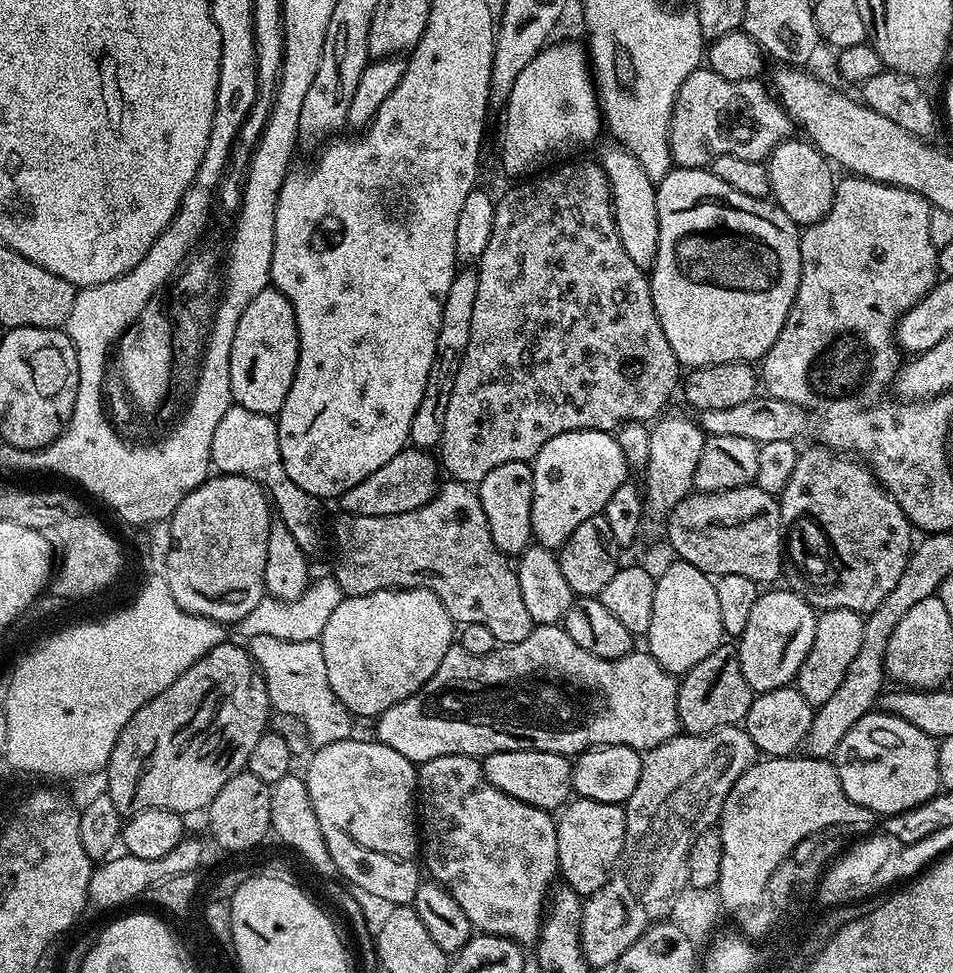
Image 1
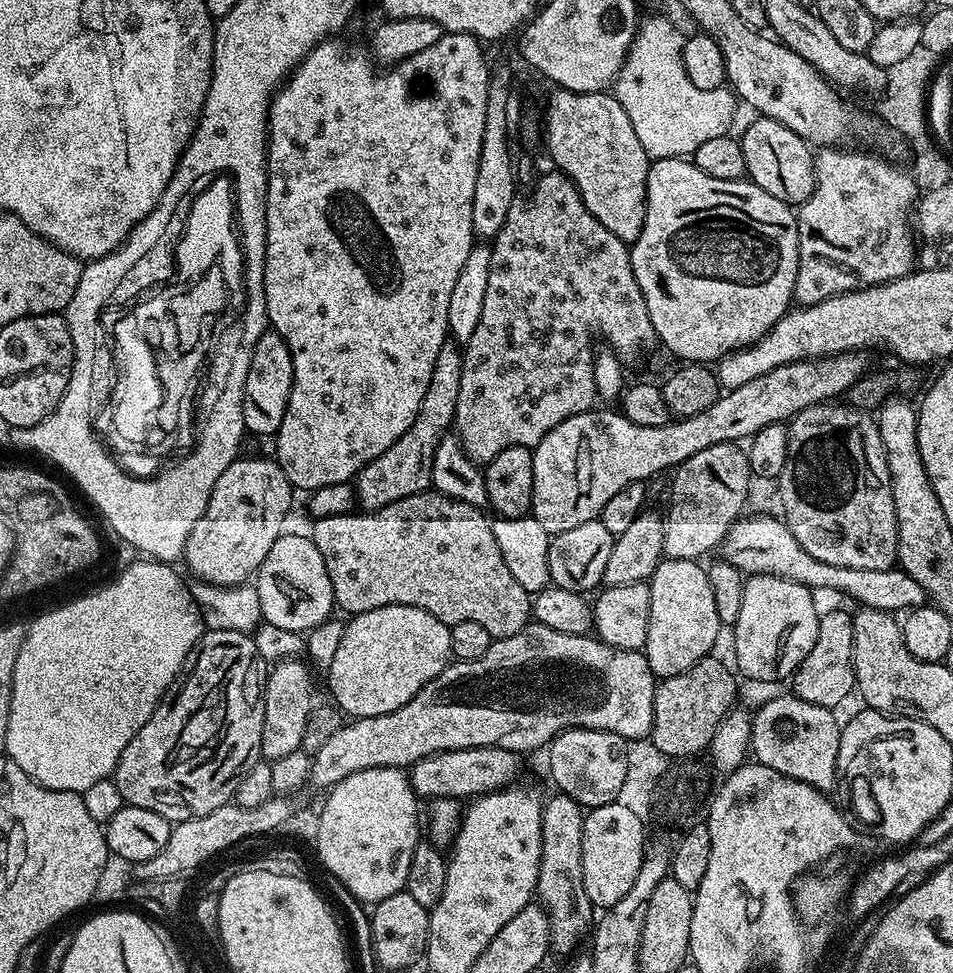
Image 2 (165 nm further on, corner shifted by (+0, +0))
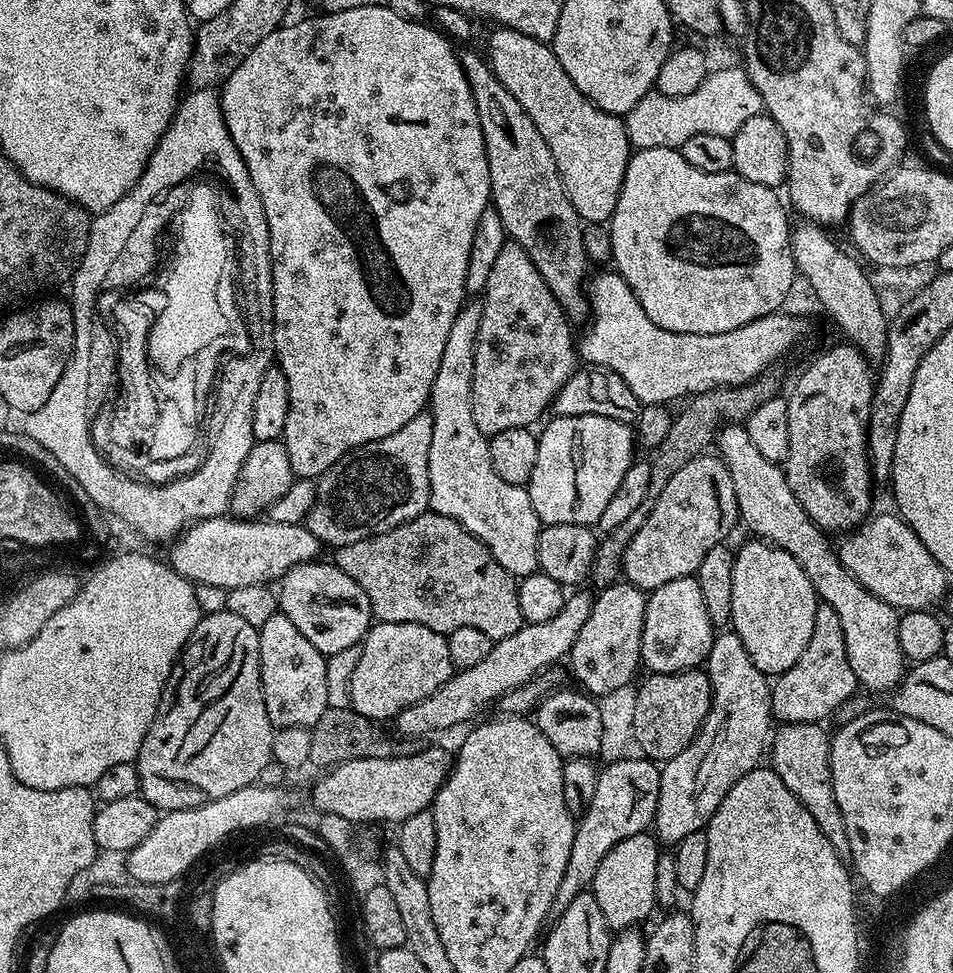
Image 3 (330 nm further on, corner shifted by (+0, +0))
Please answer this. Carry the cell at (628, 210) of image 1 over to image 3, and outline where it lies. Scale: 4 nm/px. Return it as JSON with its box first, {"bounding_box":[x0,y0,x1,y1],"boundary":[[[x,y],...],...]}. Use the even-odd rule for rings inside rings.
{"bounding_box":[486,26,634,226],"boundary":[[[503,26],[493,29],[488,36],[486,51],[493,74],[526,110],[538,133],[550,146],[562,186],[574,210],[581,221],[592,226],[611,221],[622,190],[628,158],[634,151],[628,142],[625,121],[586,99],[574,82],[570,82],[570,74],[562,70],[562,62],[558,62],[545,41]]]}

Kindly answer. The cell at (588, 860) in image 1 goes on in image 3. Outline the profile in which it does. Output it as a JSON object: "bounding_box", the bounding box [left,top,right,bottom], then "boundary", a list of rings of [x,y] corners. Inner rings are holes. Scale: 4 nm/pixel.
{"bounding_box":[590,832,661,930],"boundary":[[[639,832],[630,838],[622,838],[622,842],[618,842],[602,862],[598,862],[590,890],[594,898],[598,898],[598,906],[602,906],[609,929],[623,930],[639,925],[639,920],[646,919],[652,908],[657,907],[654,870],[658,867],[661,851],[655,835]]]}

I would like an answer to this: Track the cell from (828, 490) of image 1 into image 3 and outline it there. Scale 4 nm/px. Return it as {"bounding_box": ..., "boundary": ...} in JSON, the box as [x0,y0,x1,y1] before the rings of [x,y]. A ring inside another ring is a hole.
{"bounding_box":[782,342,874,533],"boundary":[[[839,342],[833,348],[828,348],[800,377],[796,380],[796,389],[793,390],[792,396],[787,397],[788,417],[790,418],[790,454],[784,461],[782,467],[784,476],[788,479],[790,490],[794,490],[794,498],[806,510],[806,514],[821,528],[825,533],[840,532],[847,533],[853,528],[859,528],[865,520],[868,519],[872,508],[872,488],[874,481],[872,478],[872,466],[868,459],[868,419],[870,418],[870,402],[872,401],[872,389],[874,387],[874,372],[871,372],[869,361],[863,352],[854,344]]]}

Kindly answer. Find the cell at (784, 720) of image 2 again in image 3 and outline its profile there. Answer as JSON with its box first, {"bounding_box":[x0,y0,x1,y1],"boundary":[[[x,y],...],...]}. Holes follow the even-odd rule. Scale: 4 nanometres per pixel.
{"bounding_box":[770,723,852,862],"boundary":[[[819,723],[780,724],[770,740],[770,767],[782,778],[786,790],[790,790],[790,794],[797,796],[802,806],[810,810],[810,818],[818,822],[818,830],[826,834],[830,846],[834,846],[834,854],[848,862],[852,859],[850,838],[846,835],[846,822],[842,822],[842,810],[838,810],[832,785],[832,745],[829,733],[820,728],[823,727]]]}

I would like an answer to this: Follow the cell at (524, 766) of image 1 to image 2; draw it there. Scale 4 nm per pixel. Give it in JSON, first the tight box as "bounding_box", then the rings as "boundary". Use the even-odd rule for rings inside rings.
{"bounding_box":[410,748,521,798],"boundary":[[[467,748],[453,752],[438,752],[435,756],[428,756],[411,765],[410,779],[412,788],[417,797],[424,798],[479,798],[487,796],[490,792],[498,792],[509,787],[508,784],[520,772],[521,757],[517,753],[505,748]]]}

